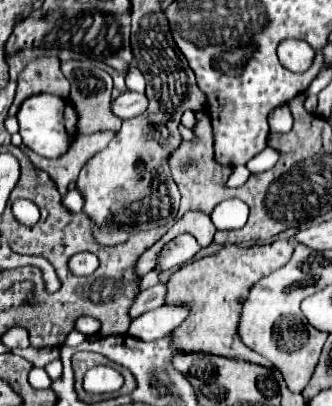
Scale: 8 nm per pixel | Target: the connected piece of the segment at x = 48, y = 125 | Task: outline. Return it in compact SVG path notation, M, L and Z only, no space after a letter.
M39 93L29 97L19 113L19 133L23 137L23 145L33 149L37 155L41 157L49 157L49 159L59 159L67 153L67 149L71 147L73 139L77 137L77 111L75 105L69 99L63 99L59 95L51 95L51 93Z

